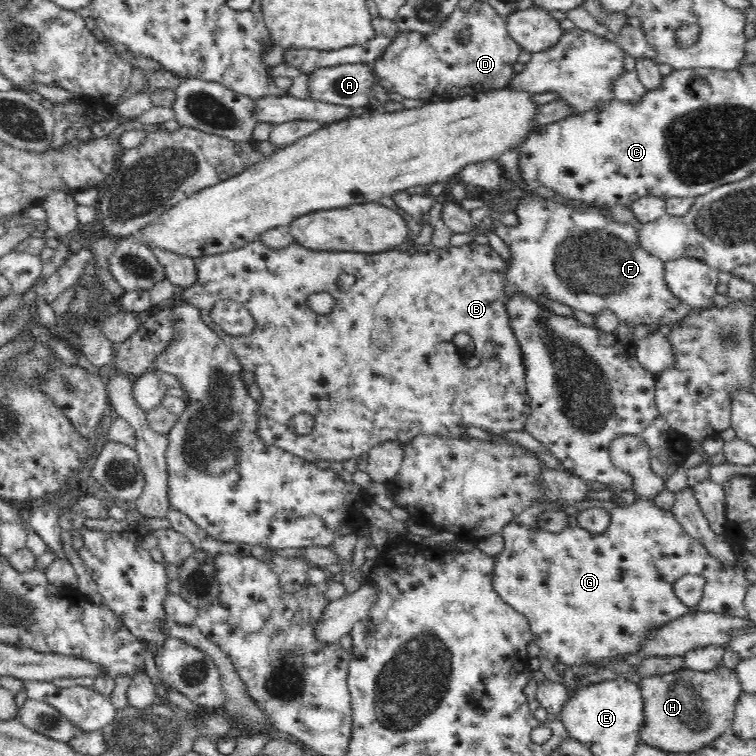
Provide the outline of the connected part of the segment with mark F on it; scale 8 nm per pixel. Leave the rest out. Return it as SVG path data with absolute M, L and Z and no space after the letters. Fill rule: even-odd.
M533 193L524 196L514 212L518 222L511 228L503 227L498 218L493 222L496 235L510 248L508 280L504 284L508 299L512 293L522 291L544 306L548 306L550 302L560 302L591 315L602 309L612 309L620 321L632 323L634 326L650 325L650 332L656 331L660 323L669 325L682 320L690 312L690 308L679 302L668 290L663 279L665 262L638 247L636 238L639 228L636 226L620 224L597 207L570 208L554 202L551 197L544 198Z

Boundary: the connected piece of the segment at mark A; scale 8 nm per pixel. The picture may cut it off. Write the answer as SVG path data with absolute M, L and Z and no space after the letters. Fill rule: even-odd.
M339 64L317 68L308 75L306 90L311 100L367 108L373 97L375 74L368 64Z

